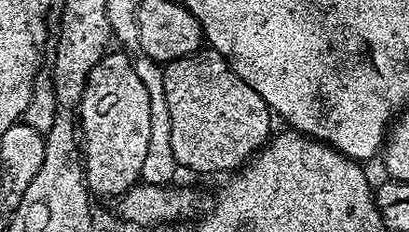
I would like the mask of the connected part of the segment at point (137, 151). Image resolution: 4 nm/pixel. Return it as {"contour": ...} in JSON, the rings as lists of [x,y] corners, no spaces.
{"contour":[[[106,54],[90,70],[86,92],[76,108],[80,116],[80,146],[84,152],[86,185],[95,196],[119,197],[140,183],[148,137],[151,136],[148,92],[136,75],[134,59],[129,54],[120,54]]]}

